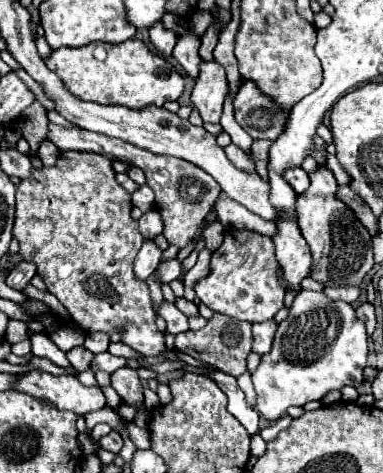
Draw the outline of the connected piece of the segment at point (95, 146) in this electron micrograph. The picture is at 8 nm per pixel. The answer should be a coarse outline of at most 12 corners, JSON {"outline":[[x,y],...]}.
{"outline":[[49,123],[61,151],[137,165],[155,193],[163,235],[193,243],[219,185],[189,161]]}

